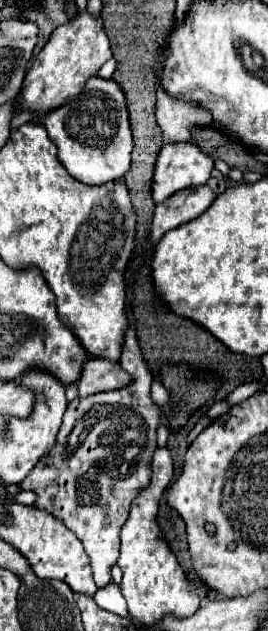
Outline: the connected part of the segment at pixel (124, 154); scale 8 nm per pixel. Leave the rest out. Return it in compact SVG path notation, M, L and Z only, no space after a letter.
M98 76L90 78L82 94L78 94L66 106L48 112L42 124L46 126L50 140L58 146L60 162L76 180L90 186L106 184L122 180L122 176L130 170L134 148L130 116L126 108L126 96L114 80L104 80Z

